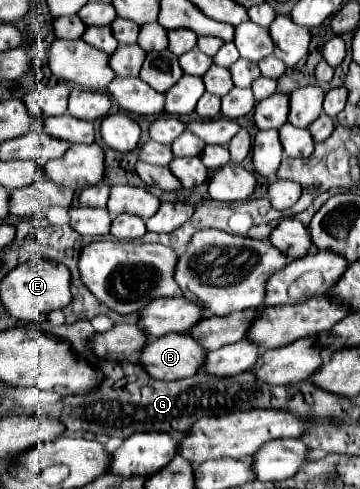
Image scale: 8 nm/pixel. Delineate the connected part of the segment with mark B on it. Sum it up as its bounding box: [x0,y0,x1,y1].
[136,333,204,381]

